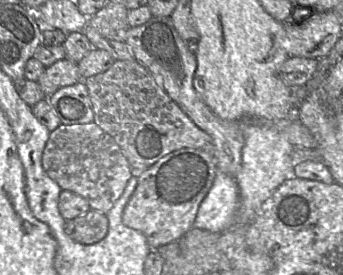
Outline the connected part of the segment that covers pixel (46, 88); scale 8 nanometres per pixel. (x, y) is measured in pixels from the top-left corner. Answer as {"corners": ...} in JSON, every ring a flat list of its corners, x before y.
{"corners":[[62,59,47,67,38,80,46,96,52,96,60,88,82,81,78,63]]}

